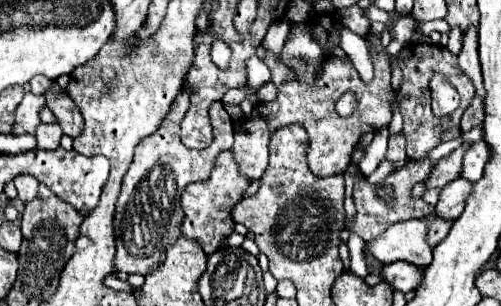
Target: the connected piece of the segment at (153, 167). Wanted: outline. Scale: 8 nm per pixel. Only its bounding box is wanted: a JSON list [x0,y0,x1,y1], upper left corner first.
[114,103,234,275]

